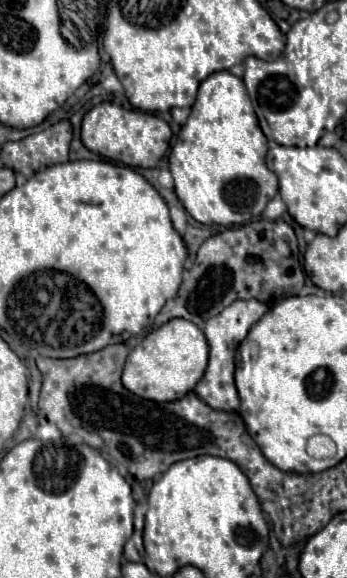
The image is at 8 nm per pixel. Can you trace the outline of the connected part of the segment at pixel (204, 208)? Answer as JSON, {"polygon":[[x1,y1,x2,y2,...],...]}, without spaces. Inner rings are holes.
{"polygon":[[214,72,200,84,192,112,170,150,174,190,190,216,202,224,230,226,256,220,266,208,268,200,278,194,278,178,266,168,266,152,266,136,258,126,258,118,254,114,250,98,246,96,246,86,230,72]]}

